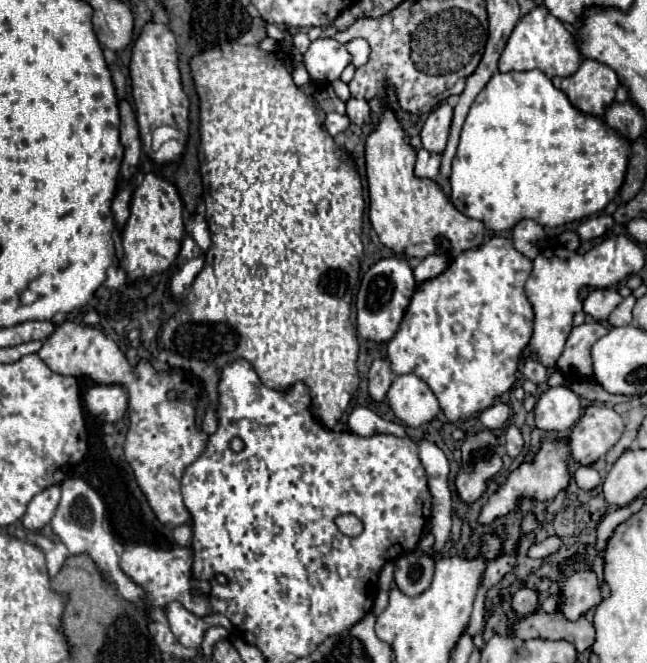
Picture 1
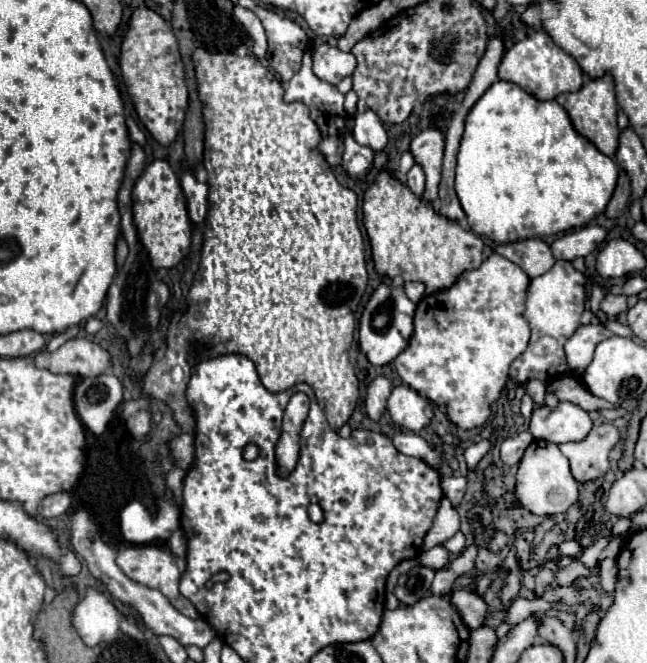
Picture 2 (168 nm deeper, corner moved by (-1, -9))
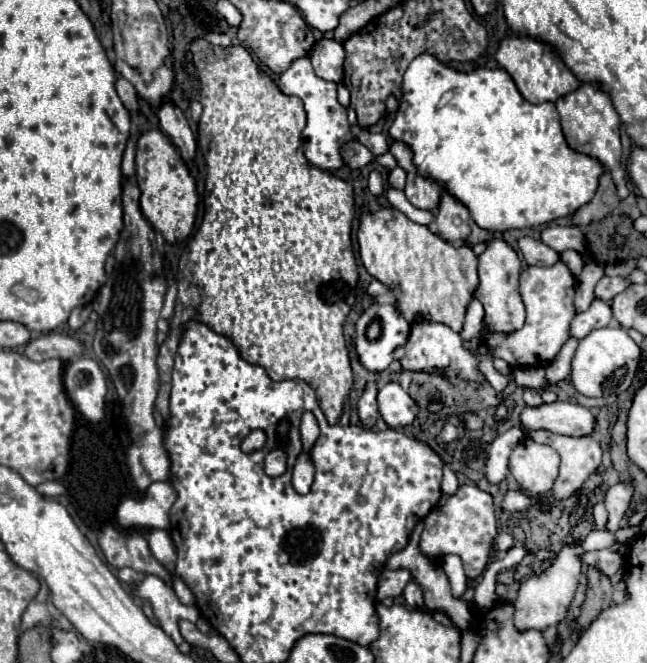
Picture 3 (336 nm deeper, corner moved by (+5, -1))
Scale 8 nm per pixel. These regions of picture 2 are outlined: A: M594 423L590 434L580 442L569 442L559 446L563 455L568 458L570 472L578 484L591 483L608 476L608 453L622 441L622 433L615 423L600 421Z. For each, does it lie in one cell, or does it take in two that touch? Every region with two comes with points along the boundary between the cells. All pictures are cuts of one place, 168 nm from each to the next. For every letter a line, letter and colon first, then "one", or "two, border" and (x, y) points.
A: one

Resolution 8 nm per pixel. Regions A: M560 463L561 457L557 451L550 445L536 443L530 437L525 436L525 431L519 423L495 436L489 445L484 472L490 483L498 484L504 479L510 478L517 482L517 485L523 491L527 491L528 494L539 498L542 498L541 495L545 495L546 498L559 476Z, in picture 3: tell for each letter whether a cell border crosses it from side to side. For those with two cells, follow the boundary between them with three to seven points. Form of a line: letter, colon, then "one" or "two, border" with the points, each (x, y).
A: two, border (524, 435), (509, 454), (507, 469), (510, 477)

